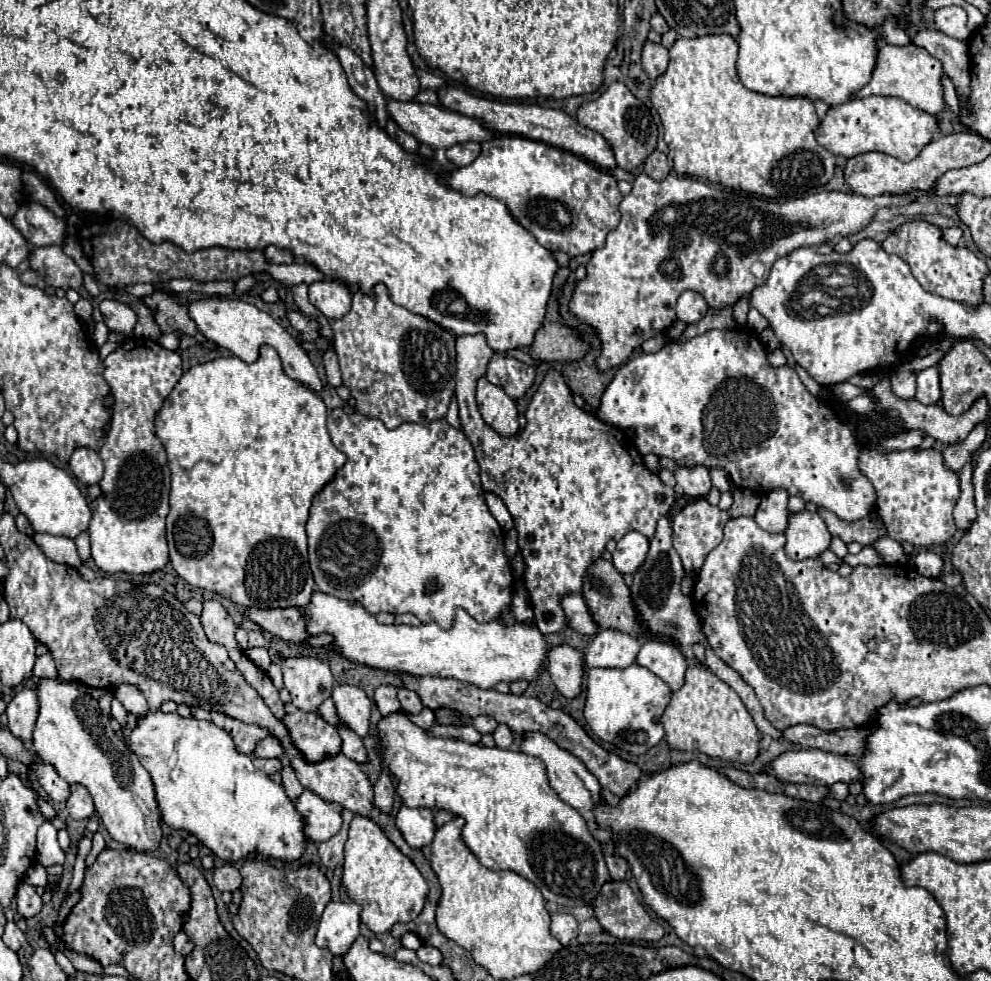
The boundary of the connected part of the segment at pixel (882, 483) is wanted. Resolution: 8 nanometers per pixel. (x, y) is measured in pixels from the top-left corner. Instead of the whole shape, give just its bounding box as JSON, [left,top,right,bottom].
[859,445,959,547]

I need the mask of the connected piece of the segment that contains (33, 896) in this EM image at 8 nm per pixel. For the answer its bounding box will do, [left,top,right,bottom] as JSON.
[17,883,43,919]

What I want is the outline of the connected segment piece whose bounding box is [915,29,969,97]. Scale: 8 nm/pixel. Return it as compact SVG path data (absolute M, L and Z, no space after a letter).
M923 29L915 37L915 45L927 49L933 57L937 57L945 69L945 73L953 79L959 95L967 97L969 93L969 57L967 43L957 41L941 31Z

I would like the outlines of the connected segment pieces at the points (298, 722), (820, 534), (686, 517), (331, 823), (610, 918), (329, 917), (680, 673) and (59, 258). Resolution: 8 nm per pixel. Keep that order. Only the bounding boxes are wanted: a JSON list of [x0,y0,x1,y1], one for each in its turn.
[[283,703,341,763],[785,511,833,561],[673,499,729,577],[295,789,343,843],[593,881,663,941],[315,901,361,955],[637,641,687,691],[29,245,83,291]]

